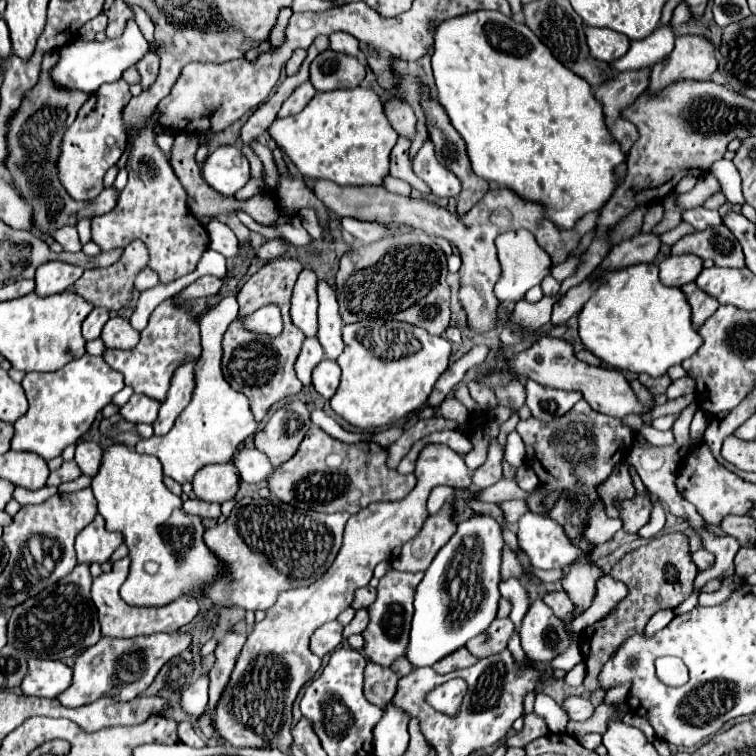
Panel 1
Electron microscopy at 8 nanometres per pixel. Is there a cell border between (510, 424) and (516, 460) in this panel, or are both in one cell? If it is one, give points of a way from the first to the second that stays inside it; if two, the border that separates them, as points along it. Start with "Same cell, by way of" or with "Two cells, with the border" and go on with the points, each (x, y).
Two cells, with the border (504, 450), (507, 441), (507, 436), (512, 431), (517, 429)

